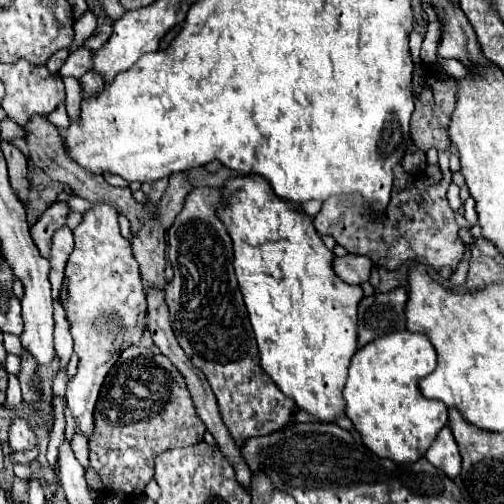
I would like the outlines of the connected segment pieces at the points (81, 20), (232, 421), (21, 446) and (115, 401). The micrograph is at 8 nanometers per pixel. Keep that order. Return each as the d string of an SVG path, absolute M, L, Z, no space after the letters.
M87 10L74 22L74 40L67 50L73 52L78 49L78 47L82 46L83 42L93 34L96 27L96 16L90 10Z
M193 188L189 192L185 208L167 230L167 256L175 278L165 288L165 300L177 342L207 376L225 426L241 446L245 438L281 430L291 420L295 402L281 394L277 384L259 368L253 328L233 270L233 242L227 226L217 216L221 204L219 188Z
M17 416L13 420L13 424L9 426L9 446L13 452L21 452L21 450L29 450L37 444L37 438L35 438L35 432L29 424L27 418L21 418Z
M129 346L121 352L115 366L109 370L99 400L95 408L95 434L89 442L89 460L91 466L101 474L105 490L115 494L117 490L125 490L127 496L135 498L141 496L145 484L153 476L153 460L157 454L179 448L191 446L203 440L205 424L201 422L191 394L187 390L187 382L181 372L171 364L171 360L163 354L153 354L149 348L143 346Z

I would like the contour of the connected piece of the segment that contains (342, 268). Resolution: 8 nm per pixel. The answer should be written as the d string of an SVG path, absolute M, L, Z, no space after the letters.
M347 254L343 258L333 258L333 270L339 278L343 278L347 284L363 284L369 280L371 274L371 260L365 256Z

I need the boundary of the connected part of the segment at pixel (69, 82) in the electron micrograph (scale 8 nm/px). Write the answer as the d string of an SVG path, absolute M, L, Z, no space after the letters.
M63 78L65 92L67 92L67 114L71 122L77 122L81 118L81 88L77 78Z

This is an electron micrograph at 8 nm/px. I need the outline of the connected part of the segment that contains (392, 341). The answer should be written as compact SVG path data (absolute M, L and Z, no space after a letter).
M393 332L369 342L369 346L359 348L349 364L349 376L343 388L343 398L347 402L347 416L361 432L363 442L383 458L391 458L395 462L417 462L431 446L433 438L439 434L443 426L447 426L447 406L443 402L433 402L423 398L419 390L419 380L431 374L437 366L437 354L431 340L421 332Z

